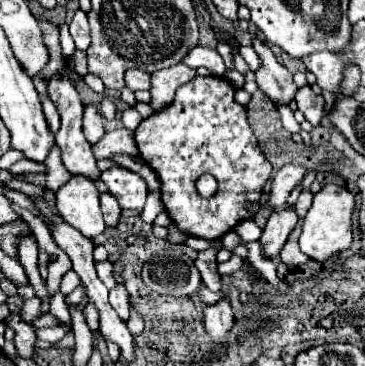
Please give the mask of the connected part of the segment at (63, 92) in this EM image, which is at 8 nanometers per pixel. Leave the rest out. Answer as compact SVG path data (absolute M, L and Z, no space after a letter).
M56 74L54 78L50 78L50 82L48 82L48 96L56 104L56 108L60 112L60 118L62 118L62 126L60 126L60 130L56 134L56 144L60 148L62 162L64 162L66 170L72 176L86 176L92 182L100 180L100 170L96 168L96 158L92 154L90 144L86 142L86 138L82 134L82 102L80 102L80 96L78 96L74 84L70 82L68 74Z

